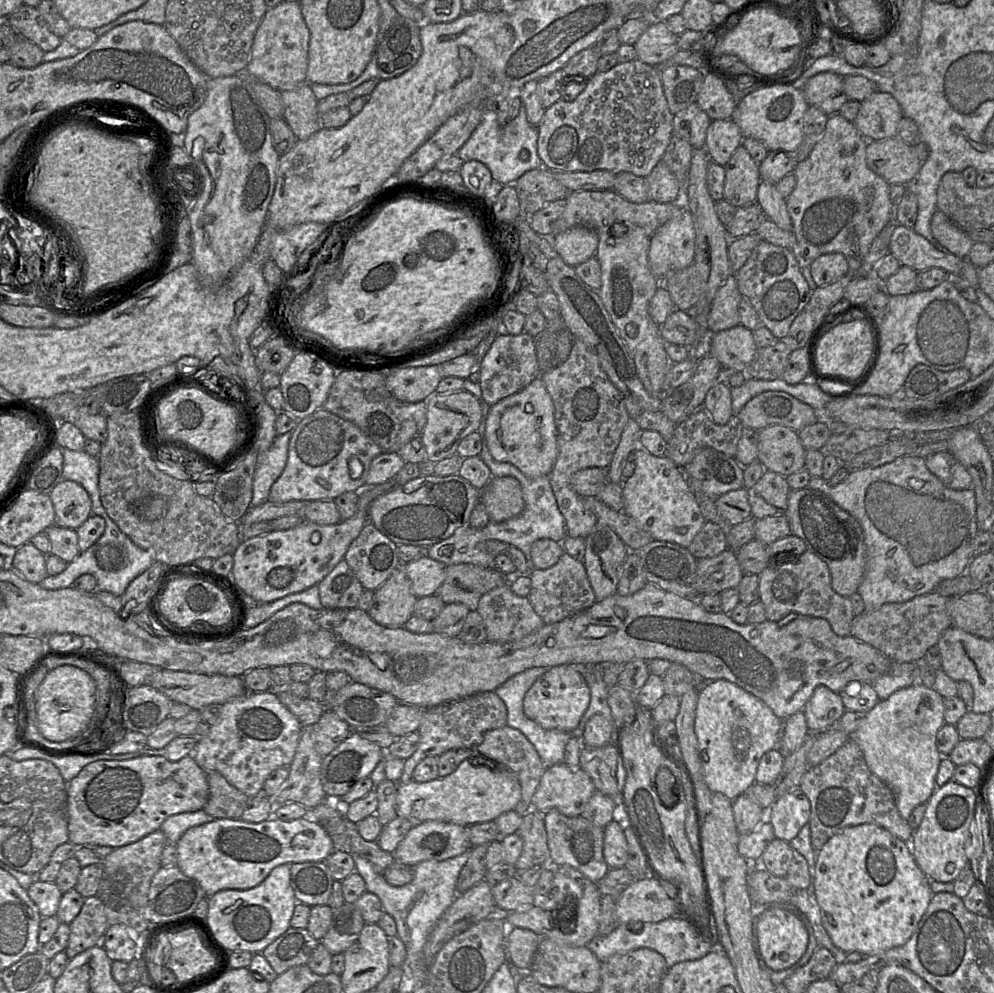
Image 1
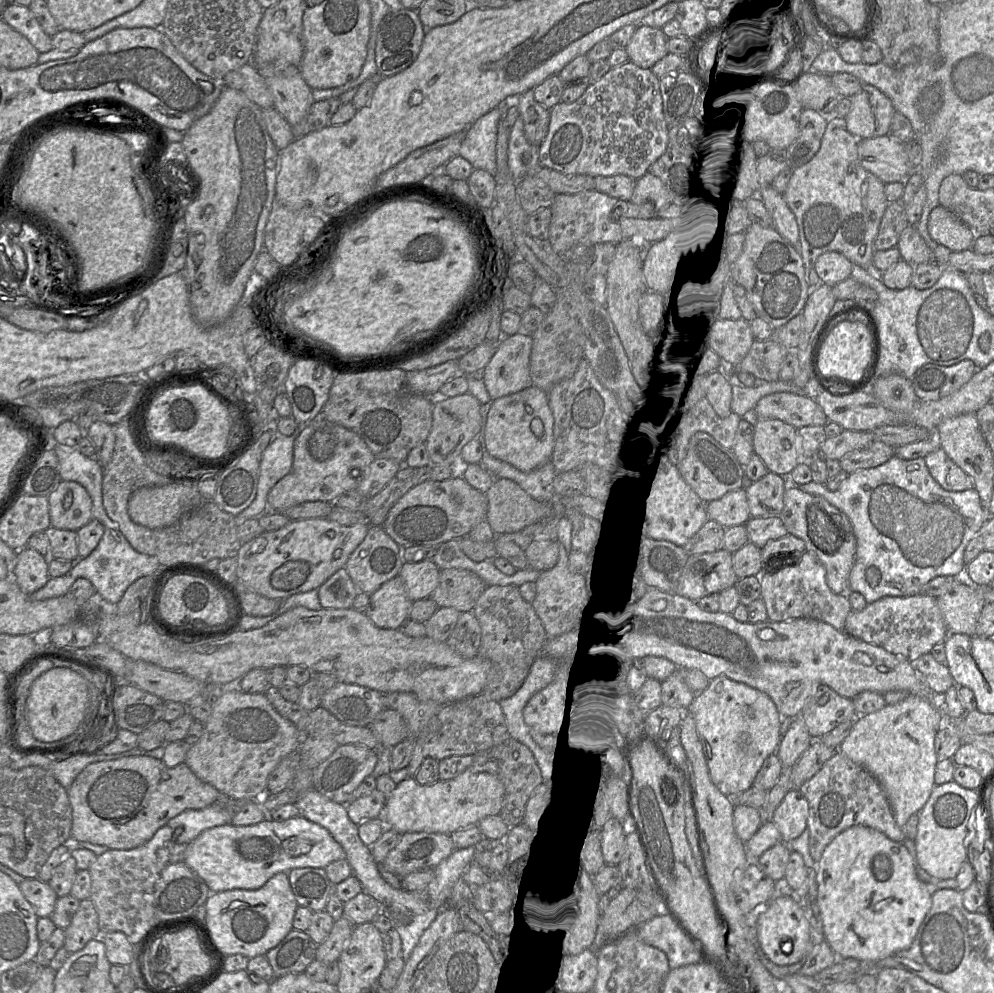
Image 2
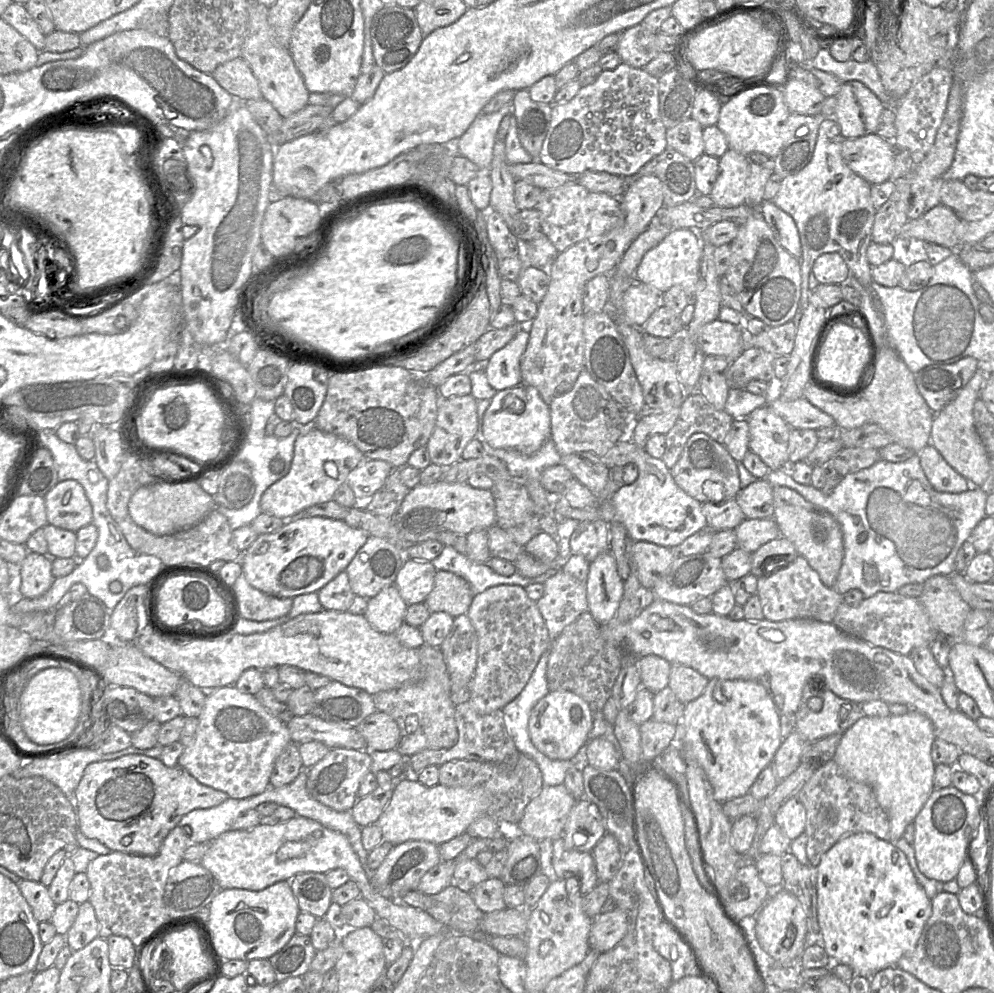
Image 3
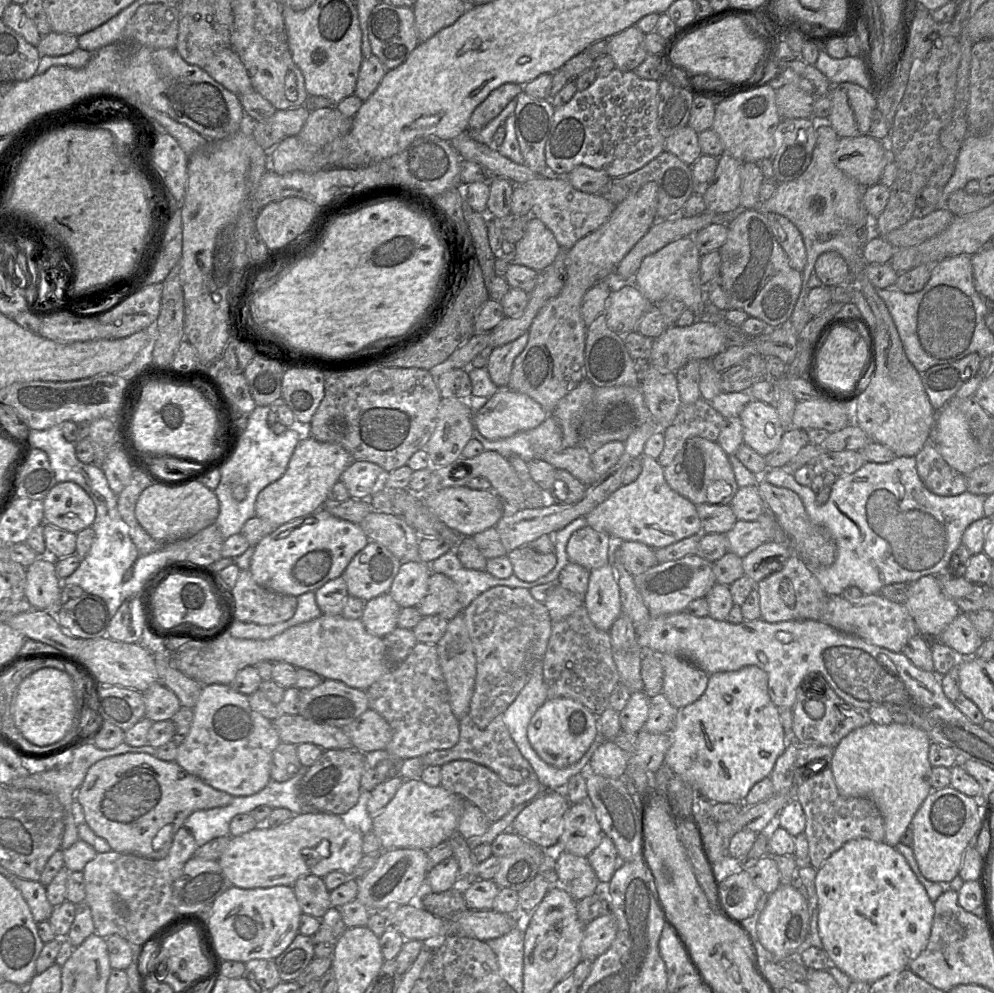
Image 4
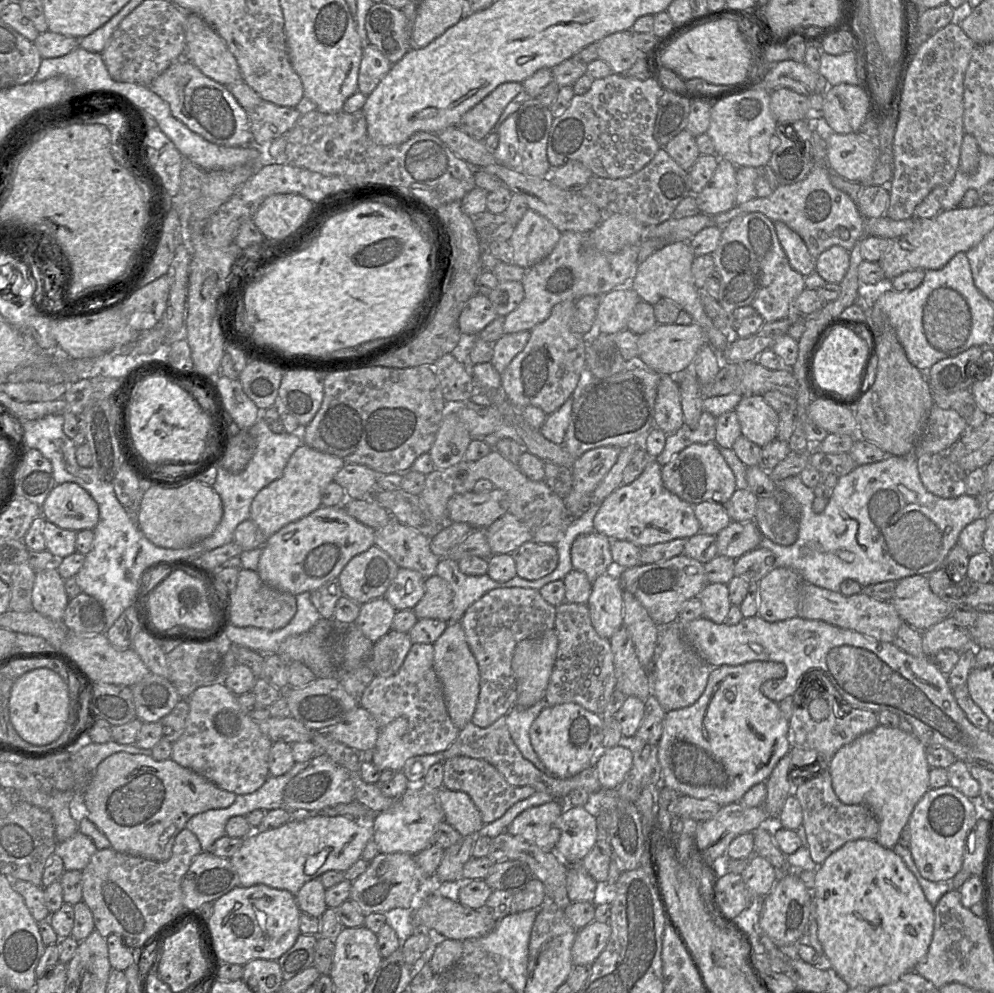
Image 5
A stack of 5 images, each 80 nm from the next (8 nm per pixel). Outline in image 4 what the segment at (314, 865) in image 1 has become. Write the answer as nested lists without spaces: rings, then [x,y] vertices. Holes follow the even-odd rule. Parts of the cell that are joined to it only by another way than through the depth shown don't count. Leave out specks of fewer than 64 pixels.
[[[300,877],[292,887],[304,914],[321,919],[331,907],[330,891],[322,877]]]

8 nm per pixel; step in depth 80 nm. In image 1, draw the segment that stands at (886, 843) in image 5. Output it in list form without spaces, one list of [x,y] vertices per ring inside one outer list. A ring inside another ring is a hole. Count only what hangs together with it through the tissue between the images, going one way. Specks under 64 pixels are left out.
[[[917,682],[910,687],[897,690],[885,700],[880,700],[867,712],[857,730],[849,735],[849,739],[859,745],[870,770],[890,787],[897,809],[906,820],[916,806],[927,803],[936,789],[936,775],[942,759],[936,746],[936,735],[945,724],[944,701],[938,692]]]

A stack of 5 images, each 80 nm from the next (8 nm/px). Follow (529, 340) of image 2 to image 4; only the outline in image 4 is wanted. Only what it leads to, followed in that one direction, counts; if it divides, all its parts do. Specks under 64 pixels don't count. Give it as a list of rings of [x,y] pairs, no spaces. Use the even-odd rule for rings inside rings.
[[[525,332],[514,341],[492,350],[486,367],[491,380],[499,388],[508,388],[514,360],[524,350],[528,340],[529,333]]]

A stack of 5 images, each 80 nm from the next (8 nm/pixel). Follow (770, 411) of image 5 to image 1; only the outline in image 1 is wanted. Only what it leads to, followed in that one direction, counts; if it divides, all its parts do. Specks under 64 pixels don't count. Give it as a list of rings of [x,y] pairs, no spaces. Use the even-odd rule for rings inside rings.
[[[780,424],[758,431],[758,461],[766,470],[788,477],[805,469],[805,455],[798,432]]]

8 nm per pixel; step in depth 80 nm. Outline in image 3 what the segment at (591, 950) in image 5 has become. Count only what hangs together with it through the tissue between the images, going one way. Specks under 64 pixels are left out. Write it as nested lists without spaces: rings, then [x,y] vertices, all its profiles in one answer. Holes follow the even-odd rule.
[[[616,907],[613,911],[599,914],[593,919],[589,934],[589,947],[600,953],[614,948],[625,936],[628,917],[625,911]]]

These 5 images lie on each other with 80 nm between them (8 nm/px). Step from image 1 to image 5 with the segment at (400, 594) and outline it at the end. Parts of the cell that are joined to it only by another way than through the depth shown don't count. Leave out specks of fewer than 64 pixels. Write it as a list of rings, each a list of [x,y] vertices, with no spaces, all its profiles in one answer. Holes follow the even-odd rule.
[[[385,597],[376,598],[360,605],[355,625],[374,643],[392,629],[396,612]]]

